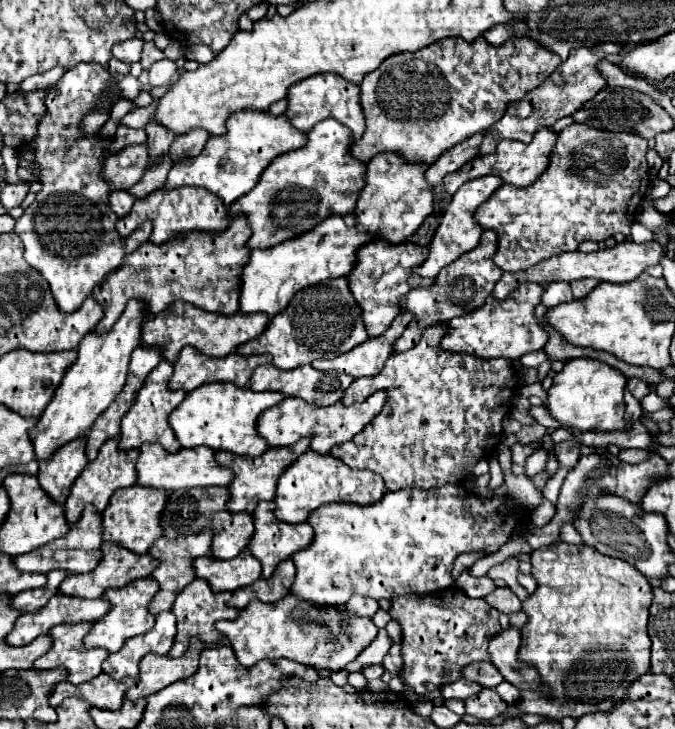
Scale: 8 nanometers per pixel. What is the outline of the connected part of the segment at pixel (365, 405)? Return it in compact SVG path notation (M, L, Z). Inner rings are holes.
M376 392L368 400L356 402L352 406L344 406L342 402L338 402L328 408L316 408L312 404L306 404L302 398L284 398L280 404L276 404L270 410L260 414L258 432L270 446L292 446L300 438L310 436L312 438L310 450L328 454L334 444L348 442L358 432L362 432L362 428L366 428L366 424L370 424L370 420L374 420L374 416L378 416L378 412L382 410L384 404L386 404L386 392Z

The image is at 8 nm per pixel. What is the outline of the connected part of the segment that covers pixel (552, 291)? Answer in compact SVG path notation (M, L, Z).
M554 282L554 284L548 284L546 290L544 290L544 296L542 296L542 304L546 308L554 308L562 302L572 302L574 296L570 292L570 284L566 282Z

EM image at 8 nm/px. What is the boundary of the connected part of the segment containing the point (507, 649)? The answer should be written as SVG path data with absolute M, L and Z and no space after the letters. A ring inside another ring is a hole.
M510 626L510 630L504 630L500 636L492 638L488 648L492 664L498 668L506 682L510 682L522 692L542 688L542 684L538 684L538 672L534 672L530 664L522 664L518 660L520 638L520 630L514 626Z

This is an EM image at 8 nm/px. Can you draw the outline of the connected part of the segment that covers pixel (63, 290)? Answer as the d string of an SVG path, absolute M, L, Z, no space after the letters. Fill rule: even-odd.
M78 64L54 88L58 92L50 90L46 100L48 112L38 126L36 138L28 144L36 148L42 190L36 202L16 220L14 232L22 238L26 262L48 280L58 308L62 312L74 312L92 294L94 286L122 266L122 258L148 242L150 224L142 224L126 240L118 236L118 218L108 206L108 184L100 176L110 140L84 136L78 126L102 94L102 66Z

